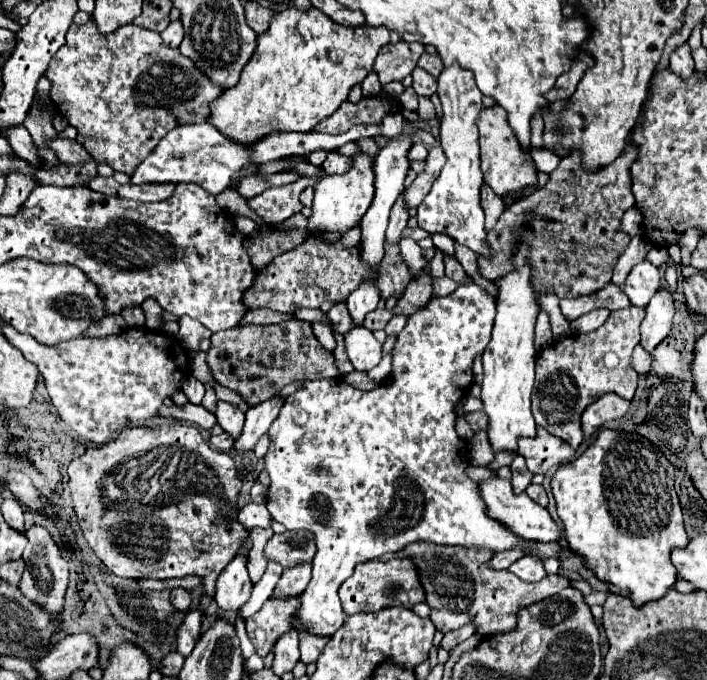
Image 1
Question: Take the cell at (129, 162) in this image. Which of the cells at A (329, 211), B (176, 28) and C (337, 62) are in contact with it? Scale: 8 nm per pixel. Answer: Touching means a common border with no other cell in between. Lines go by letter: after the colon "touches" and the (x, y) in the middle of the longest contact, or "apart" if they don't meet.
A: apart
B: touches (165, 44)
C: touches (210, 107)

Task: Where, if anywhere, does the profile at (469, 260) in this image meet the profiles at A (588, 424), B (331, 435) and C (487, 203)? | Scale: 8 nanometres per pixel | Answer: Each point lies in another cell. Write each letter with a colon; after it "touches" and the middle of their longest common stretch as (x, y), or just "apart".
A: apart
B: touches (484, 288)
C: apart

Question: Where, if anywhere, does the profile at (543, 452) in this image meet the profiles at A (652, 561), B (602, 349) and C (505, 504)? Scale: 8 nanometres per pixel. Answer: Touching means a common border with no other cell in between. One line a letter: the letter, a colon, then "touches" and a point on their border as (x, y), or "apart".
A: touches (568, 461)
B: touches (557, 436)
C: apart

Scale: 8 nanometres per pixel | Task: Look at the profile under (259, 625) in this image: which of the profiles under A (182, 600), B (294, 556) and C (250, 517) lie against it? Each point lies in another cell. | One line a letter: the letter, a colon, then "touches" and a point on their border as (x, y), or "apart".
A: apart
B: apart
C: apart

